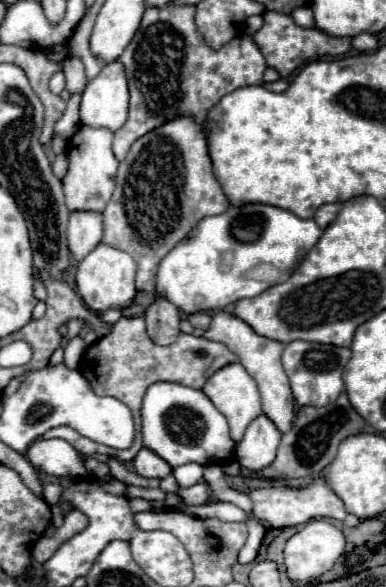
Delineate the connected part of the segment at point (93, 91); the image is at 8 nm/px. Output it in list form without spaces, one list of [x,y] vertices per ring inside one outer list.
[[[119,61],[107,63],[83,91],[81,123],[117,131],[127,121],[127,107],[129,89],[123,65]]]

